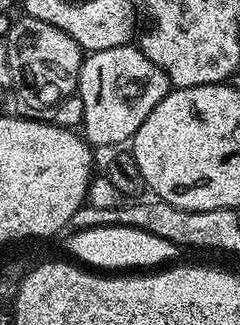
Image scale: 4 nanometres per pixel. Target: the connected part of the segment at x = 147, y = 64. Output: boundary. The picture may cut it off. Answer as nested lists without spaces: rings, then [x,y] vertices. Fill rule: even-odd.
[[[134,44],[109,47],[109,51],[87,53],[81,63],[77,96],[81,106],[81,133],[88,145],[119,145],[131,138],[149,119],[149,111],[165,99],[173,86],[171,81]]]

